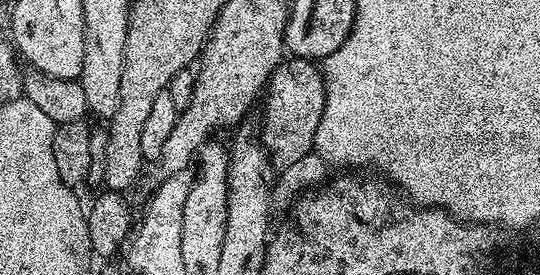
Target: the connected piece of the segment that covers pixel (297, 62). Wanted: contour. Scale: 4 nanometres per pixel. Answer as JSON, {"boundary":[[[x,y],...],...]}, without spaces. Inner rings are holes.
{"boundary":[[[291,56],[284,59],[273,70],[271,79],[265,88],[265,100],[267,96],[267,109],[263,112],[263,120],[267,123],[267,140],[265,136],[265,147],[270,155],[272,165],[276,169],[287,170],[295,162],[313,152],[314,138],[317,133],[318,123],[325,111],[326,84],[323,81],[322,67],[316,61],[306,60],[300,56]]]}

